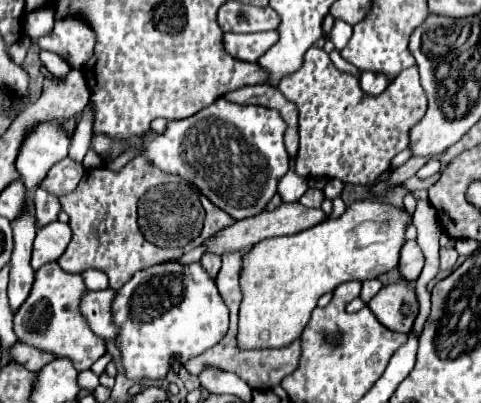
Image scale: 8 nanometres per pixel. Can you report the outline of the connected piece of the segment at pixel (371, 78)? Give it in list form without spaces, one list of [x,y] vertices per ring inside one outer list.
[[[370,71],[360,75],[360,89],[366,95],[378,97],[386,87],[388,87],[388,79],[384,75],[376,75],[376,73],[370,73]]]

